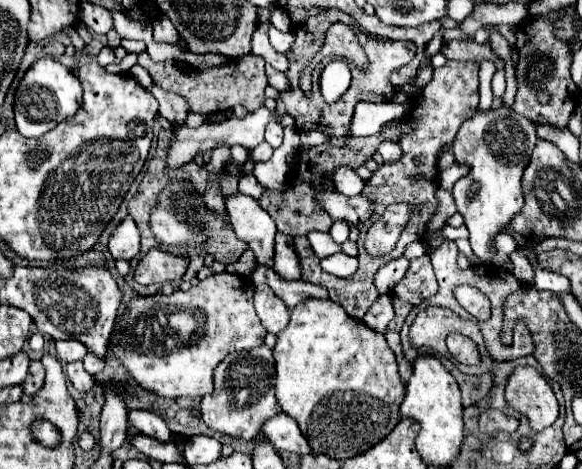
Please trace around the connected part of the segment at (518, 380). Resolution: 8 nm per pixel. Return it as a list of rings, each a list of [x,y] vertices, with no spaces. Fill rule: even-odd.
[[[517,367],[505,387],[507,403],[527,417],[533,431],[541,431],[559,415],[559,405],[549,383],[533,367]]]

